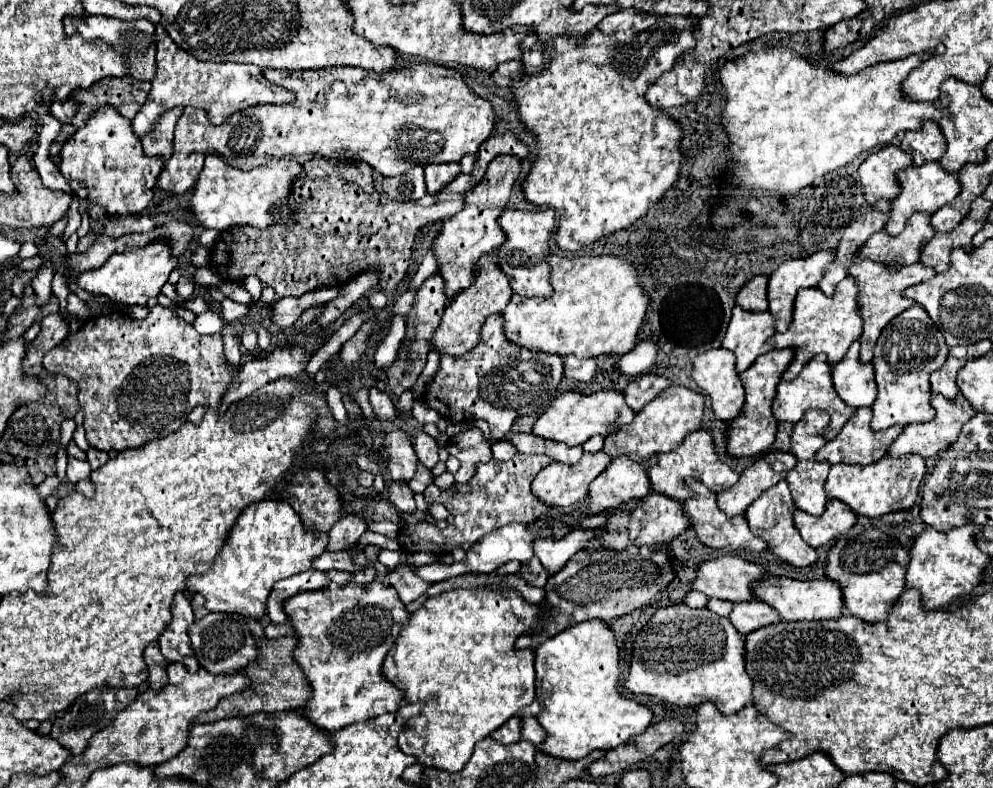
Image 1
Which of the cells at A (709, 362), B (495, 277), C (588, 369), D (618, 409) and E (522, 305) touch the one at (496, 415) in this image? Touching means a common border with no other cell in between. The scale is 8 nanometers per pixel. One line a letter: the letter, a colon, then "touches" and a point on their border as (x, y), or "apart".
A: apart
B: touches (479, 337)
C: touches (563, 367)
D: touches (548, 404)
E: touches (522, 344)

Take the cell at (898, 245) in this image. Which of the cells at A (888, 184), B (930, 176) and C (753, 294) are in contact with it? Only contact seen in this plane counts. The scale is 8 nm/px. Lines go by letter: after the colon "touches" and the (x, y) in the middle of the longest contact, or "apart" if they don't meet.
A: apart
B: touches (906, 222)
C: apart

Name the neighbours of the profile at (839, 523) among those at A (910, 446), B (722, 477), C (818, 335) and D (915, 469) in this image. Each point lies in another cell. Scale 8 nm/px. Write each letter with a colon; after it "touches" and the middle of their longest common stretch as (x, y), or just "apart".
A: apart
B: apart
C: apart
D: touches (845, 504)

